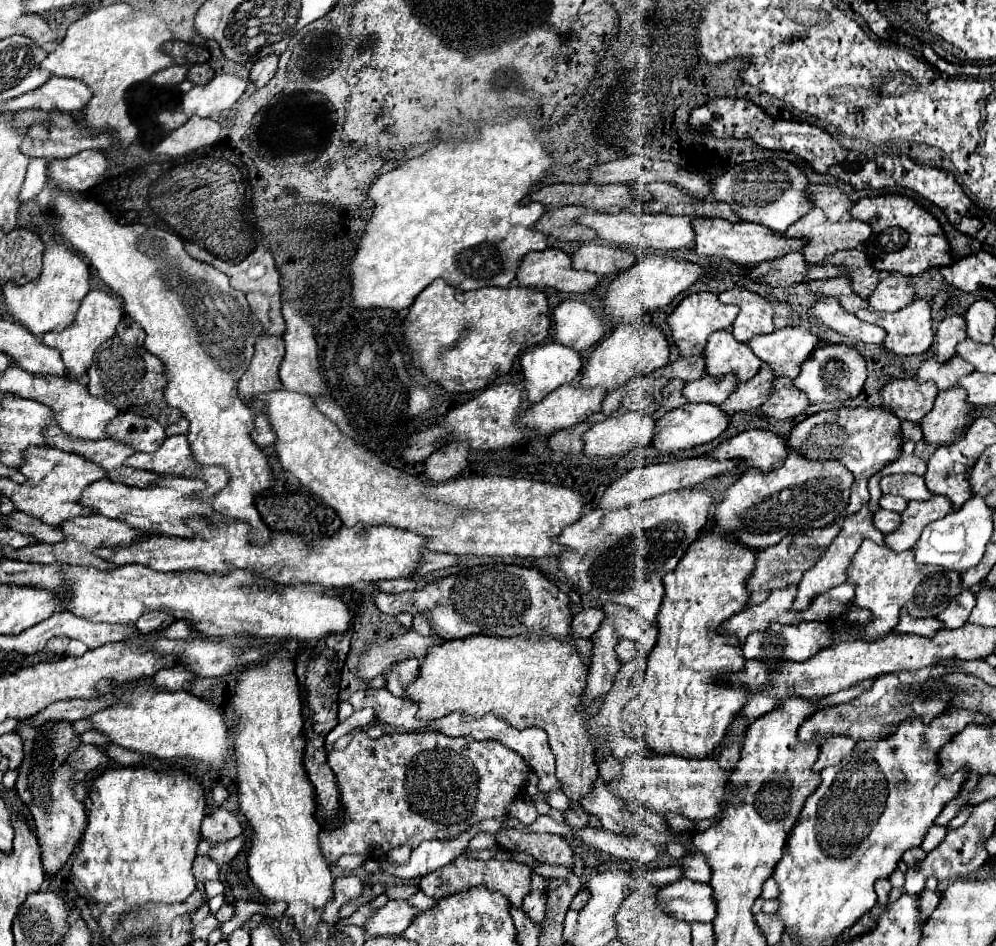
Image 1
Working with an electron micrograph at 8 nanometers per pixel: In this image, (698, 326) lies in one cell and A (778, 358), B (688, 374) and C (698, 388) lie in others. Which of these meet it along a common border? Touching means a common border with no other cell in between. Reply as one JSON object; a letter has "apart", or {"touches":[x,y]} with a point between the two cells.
{"A":"apart","B":{"touches":[690,356]},"C":"apart"}

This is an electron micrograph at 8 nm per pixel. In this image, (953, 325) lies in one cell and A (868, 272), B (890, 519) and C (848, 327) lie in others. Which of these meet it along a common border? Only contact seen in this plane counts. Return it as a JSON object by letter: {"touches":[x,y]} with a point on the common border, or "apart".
{"A":"apart","B":"apart","C":"apart"}

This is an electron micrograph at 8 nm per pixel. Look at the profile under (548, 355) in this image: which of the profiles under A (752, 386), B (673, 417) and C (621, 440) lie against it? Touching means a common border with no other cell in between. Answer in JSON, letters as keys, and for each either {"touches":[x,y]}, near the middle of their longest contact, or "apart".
{"A":"apart","B":"apart","C":"apart"}

